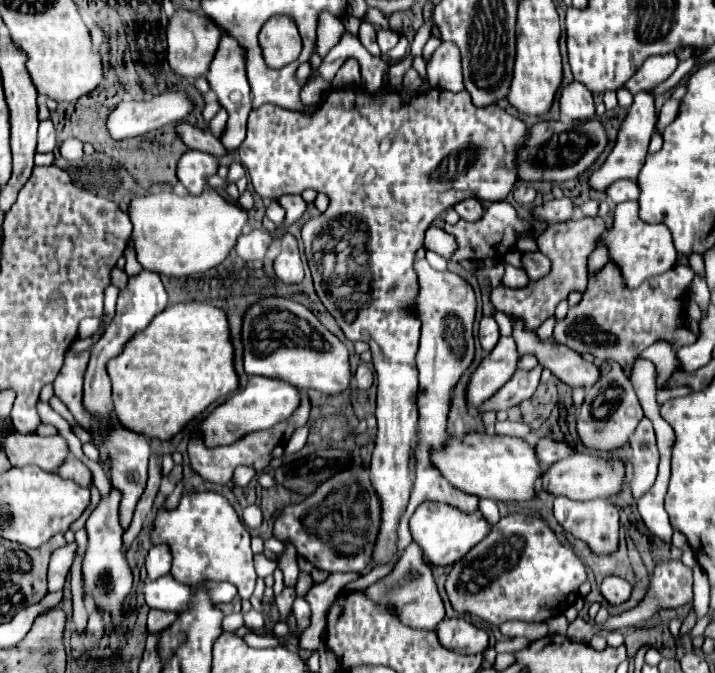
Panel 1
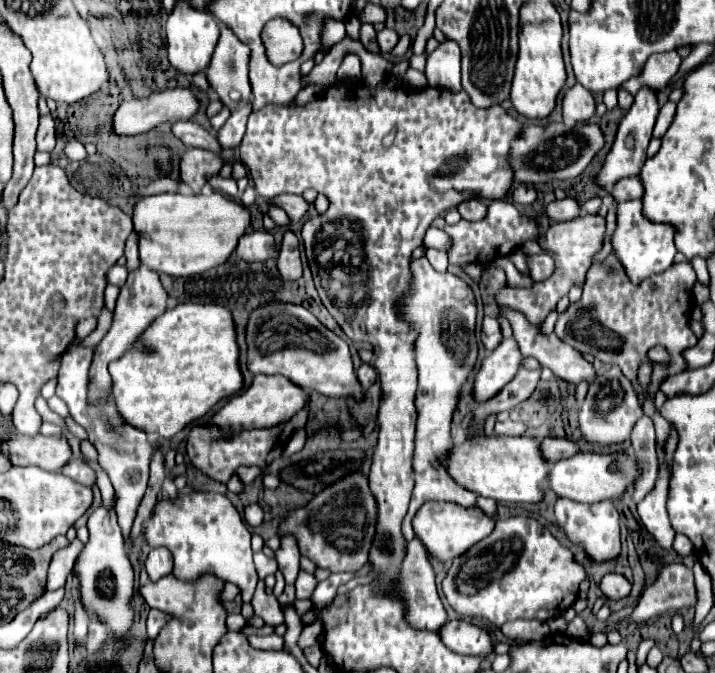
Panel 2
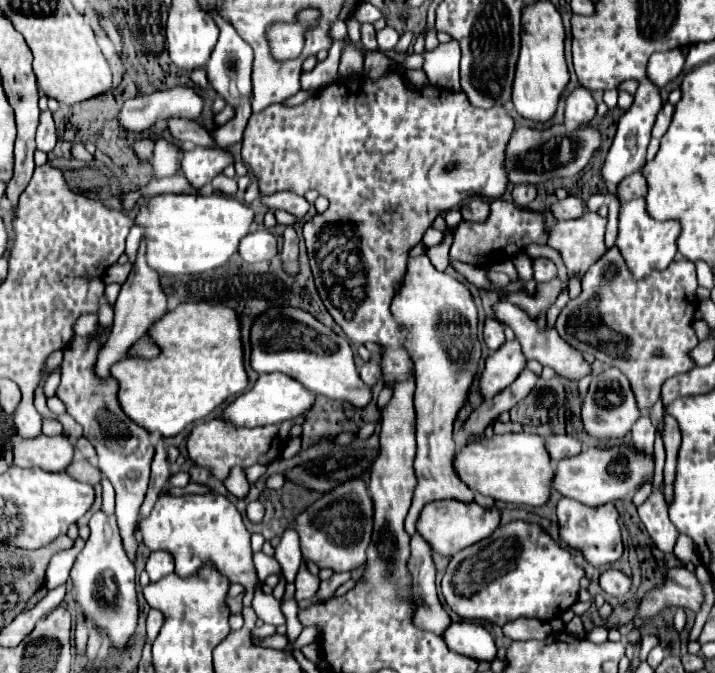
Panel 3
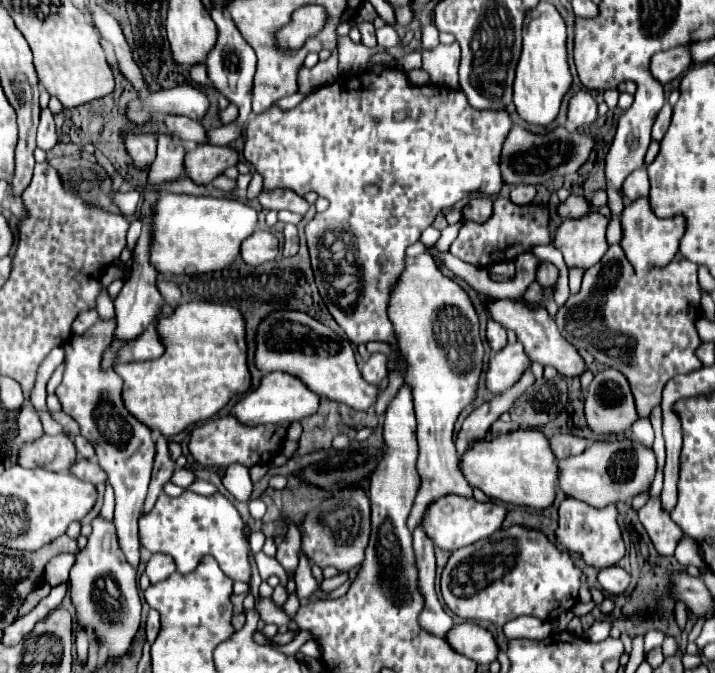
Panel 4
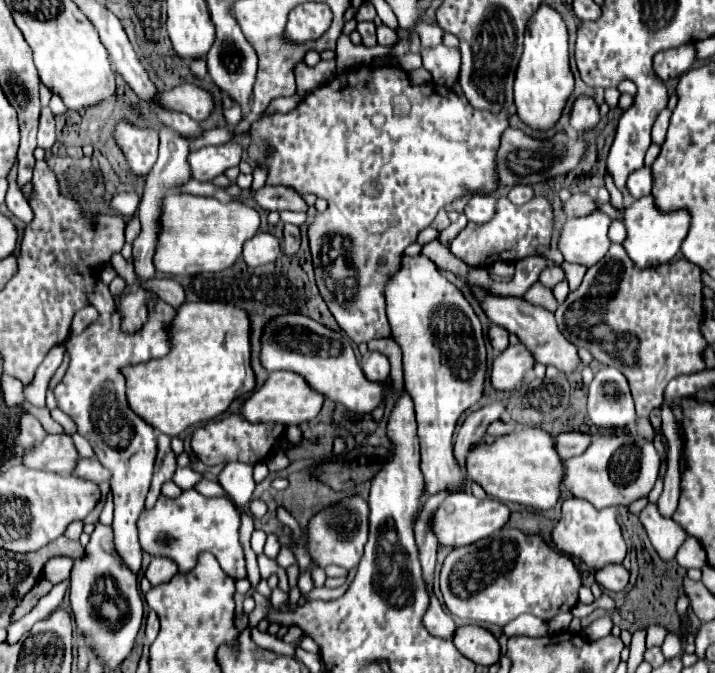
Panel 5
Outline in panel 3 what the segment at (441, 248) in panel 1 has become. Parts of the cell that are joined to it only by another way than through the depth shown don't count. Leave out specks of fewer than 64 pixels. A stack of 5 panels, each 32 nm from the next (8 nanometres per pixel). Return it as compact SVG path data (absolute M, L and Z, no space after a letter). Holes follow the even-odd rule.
M428 228L428 232L424 234L424 240L422 240L422 244L424 244L426 248L432 248L432 246L438 246L438 244L442 244L442 240L444 240L444 232L442 232L442 230Z

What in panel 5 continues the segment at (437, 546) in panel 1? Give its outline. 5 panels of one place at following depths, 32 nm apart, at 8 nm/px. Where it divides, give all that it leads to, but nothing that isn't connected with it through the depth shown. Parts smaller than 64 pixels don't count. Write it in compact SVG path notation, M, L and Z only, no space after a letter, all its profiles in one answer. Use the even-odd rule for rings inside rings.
M450 494L432 514L432 524L430 530L432 534L438 538L440 546L448 546L448 548L458 548L458 546L466 546L472 544L476 540L488 538L492 536L492 532L498 532L504 522L508 520L510 510L506 504L502 504L500 500L492 500L492 498L484 498L478 500L472 494Z

